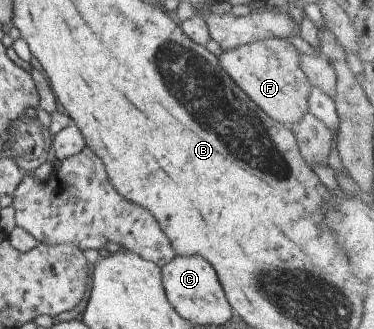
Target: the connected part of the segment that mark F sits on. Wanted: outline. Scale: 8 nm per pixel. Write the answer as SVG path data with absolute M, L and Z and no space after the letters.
M278 37L262 39L245 45L226 49L216 57L224 73L234 81L260 111L273 121L290 127L307 112L308 93L311 85L298 65L299 51L288 40Z

